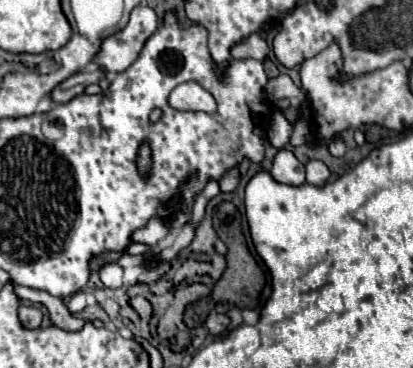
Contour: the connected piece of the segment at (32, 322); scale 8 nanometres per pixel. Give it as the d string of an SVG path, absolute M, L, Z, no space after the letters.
M22 304L20 306L20 310L18 310L18 318L20 318L20 324L24 326L24 328L38 328L40 326L40 322L42 322L42 312L40 310L36 310L36 308L32 308L32 306L26 306L26 304Z

